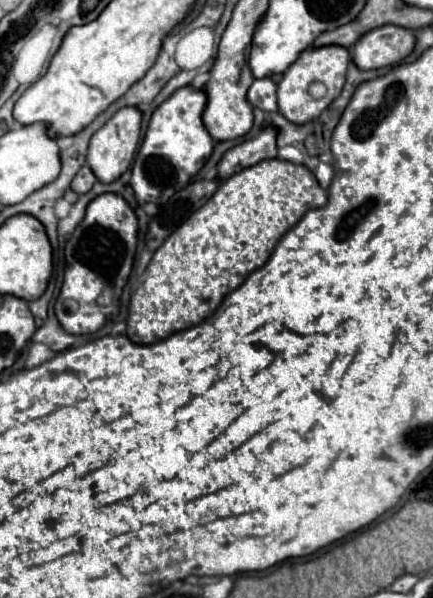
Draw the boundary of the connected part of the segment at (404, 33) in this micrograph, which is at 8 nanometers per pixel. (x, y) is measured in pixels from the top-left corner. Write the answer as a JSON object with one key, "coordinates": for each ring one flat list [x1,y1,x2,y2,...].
{"coordinates":[[383,25,365,33,355,43,353,61,361,69,381,69,397,65,413,49,415,49,413,31,397,25]]}

